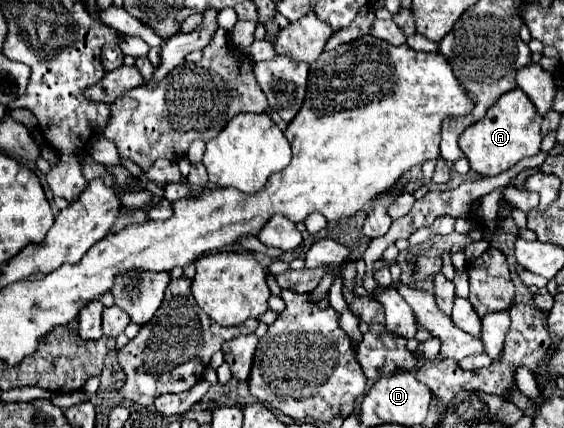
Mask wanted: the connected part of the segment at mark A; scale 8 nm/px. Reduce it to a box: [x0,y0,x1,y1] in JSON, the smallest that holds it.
[458,88,542,176]

